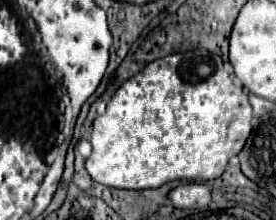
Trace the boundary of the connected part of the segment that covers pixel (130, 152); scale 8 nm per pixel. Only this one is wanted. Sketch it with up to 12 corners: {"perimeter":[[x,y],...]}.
{"perimeter":[[206,49],[166,55],[92,123],[118,189],[220,177],[248,95]]}

